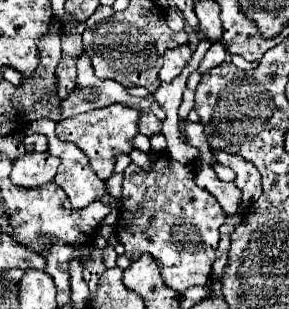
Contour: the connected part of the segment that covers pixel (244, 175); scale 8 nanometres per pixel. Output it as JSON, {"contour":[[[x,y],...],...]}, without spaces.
{"contour":[[[214,152],[216,162],[220,162],[222,166],[228,166],[236,172],[236,186],[242,190],[242,204],[250,206],[252,202],[256,202],[262,194],[262,182],[260,182],[260,172],[246,162],[240,156],[230,156],[226,152]]]}

